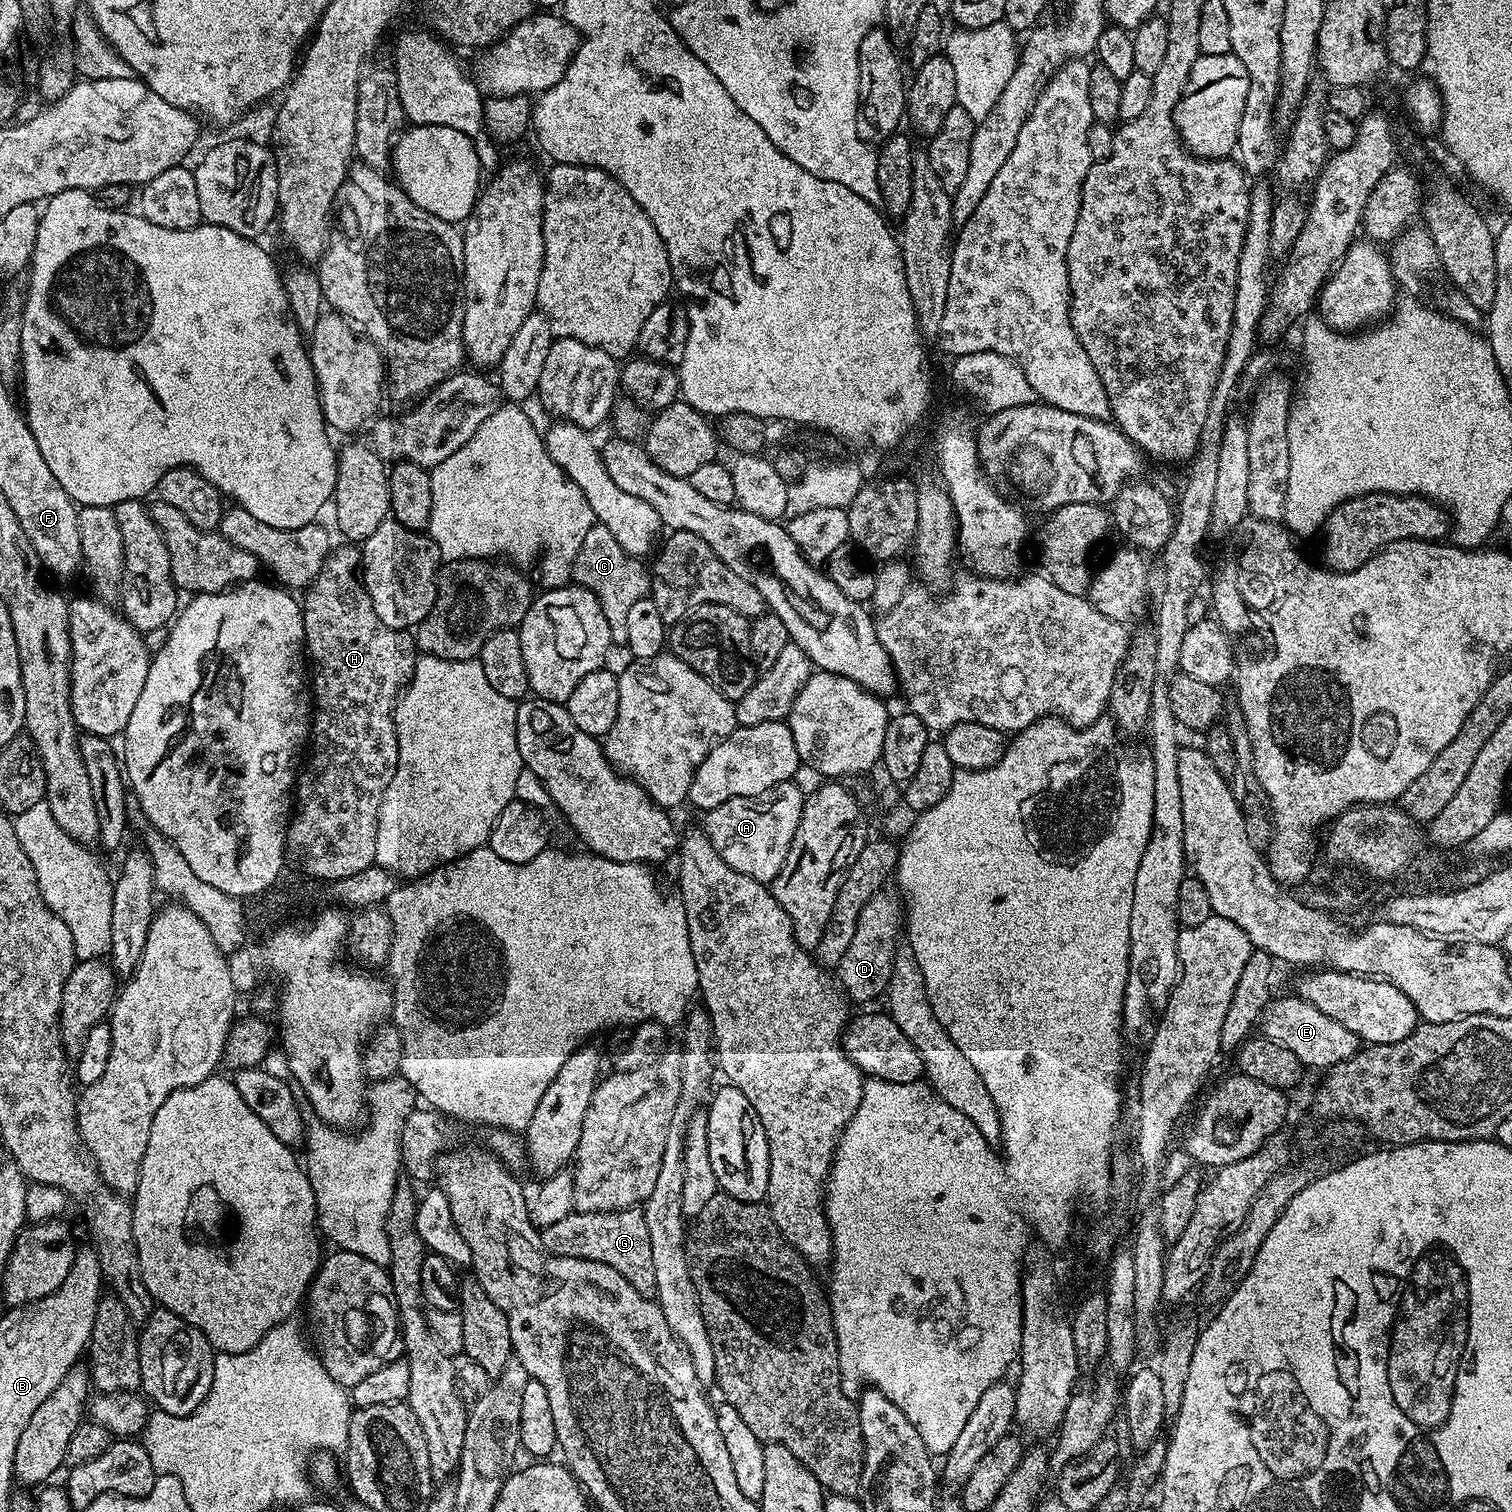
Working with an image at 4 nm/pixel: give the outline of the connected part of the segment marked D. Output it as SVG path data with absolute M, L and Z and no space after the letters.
M888 890L877 892L876 896L866 902L858 918L854 938L850 938L850 946L846 949L846 954L842 954L838 969L839 987L849 1001L872 1000L875 996L883 997L888 991L892 963L898 951L896 939L902 936L902 900L899 895L896 896L891 896Z

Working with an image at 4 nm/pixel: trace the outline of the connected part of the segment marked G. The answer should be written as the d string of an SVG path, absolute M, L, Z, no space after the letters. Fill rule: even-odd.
M635 1207L620 1212L580 1213L575 1210L562 1222L543 1229L539 1233L540 1243L553 1256L581 1256L583 1260L597 1260L606 1266L614 1266L622 1278L634 1286L643 1296L656 1295L654 1257L650 1250L650 1233L646 1230L643 1211Z

